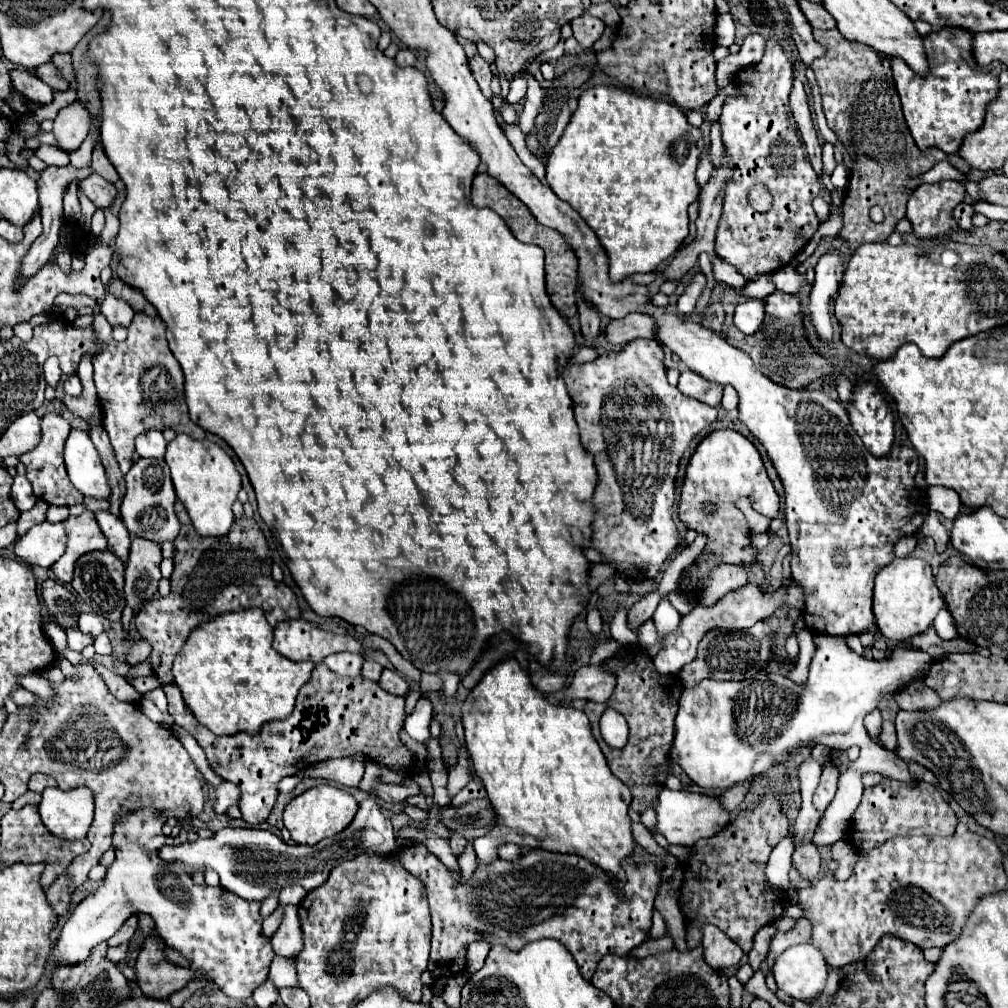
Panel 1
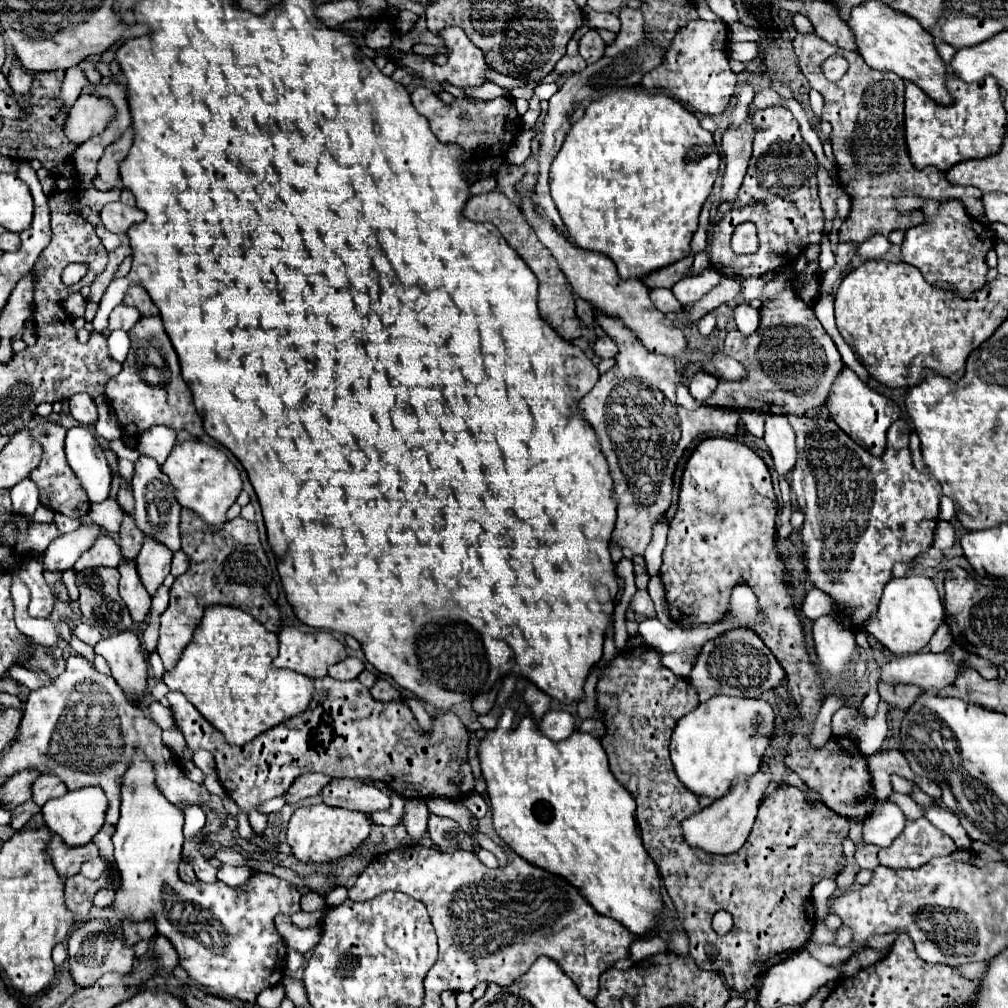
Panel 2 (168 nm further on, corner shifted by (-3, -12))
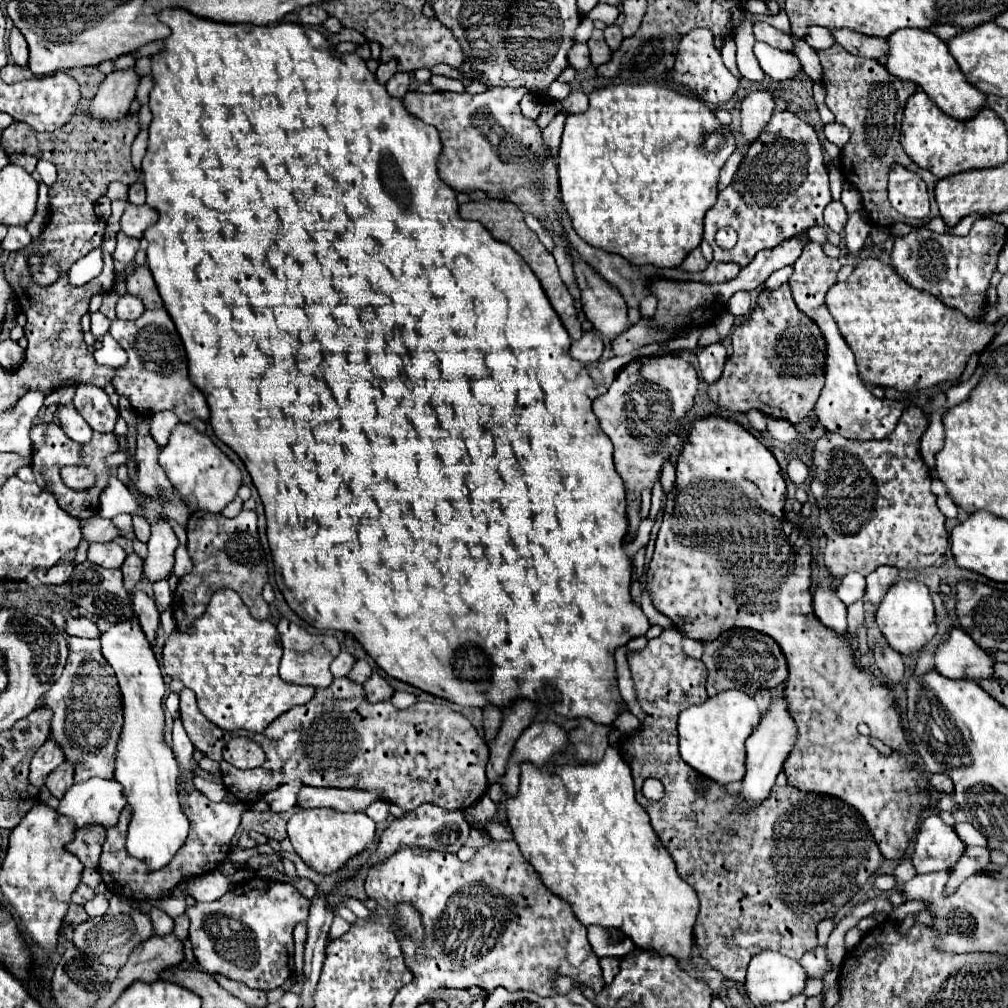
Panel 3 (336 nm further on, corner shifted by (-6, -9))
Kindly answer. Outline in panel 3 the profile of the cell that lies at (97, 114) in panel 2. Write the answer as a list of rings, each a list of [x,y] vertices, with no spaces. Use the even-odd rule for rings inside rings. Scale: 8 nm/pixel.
[[[135,67],[113,71],[99,85],[97,95],[91,101],[91,115],[95,119],[121,119],[129,113],[131,101],[135,99],[139,75]]]

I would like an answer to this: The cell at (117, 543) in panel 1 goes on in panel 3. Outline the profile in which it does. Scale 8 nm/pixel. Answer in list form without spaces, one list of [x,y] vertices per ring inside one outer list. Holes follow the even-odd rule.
[[[135,591],[133,609],[135,609],[135,615],[137,615],[149,643],[155,645],[155,635],[157,635],[157,627],[159,627],[159,611],[157,611],[153,599],[147,597],[143,591]]]

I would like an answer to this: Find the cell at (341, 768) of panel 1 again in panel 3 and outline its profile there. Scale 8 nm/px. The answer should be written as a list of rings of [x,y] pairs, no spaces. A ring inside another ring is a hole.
[[[289,781],[269,793],[265,793],[265,801],[269,803],[271,811],[275,813],[283,813],[283,811],[291,811],[295,807],[295,801],[297,801],[297,793],[299,789],[303,787],[301,781]]]

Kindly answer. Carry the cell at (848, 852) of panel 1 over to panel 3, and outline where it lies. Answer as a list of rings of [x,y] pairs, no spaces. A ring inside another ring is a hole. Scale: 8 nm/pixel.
[[[875,875],[875,887],[881,891],[891,891],[897,887],[897,881],[893,875]]]

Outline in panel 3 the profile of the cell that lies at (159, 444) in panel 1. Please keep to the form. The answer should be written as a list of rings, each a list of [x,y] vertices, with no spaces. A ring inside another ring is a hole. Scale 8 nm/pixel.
[[[155,413],[151,417],[151,433],[153,433],[153,439],[157,441],[159,447],[163,447],[167,441],[169,441],[169,435],[173,431],[173,427],[179,423],[177,415],[175,413]]]

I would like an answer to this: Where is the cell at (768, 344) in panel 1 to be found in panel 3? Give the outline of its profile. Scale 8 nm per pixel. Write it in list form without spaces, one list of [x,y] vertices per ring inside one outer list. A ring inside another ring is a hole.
[[[781,285],[779,289],[763,289],[759,293],[753,313],[743,321],[743,325],[735,327],[733,355],[725,363],[719,381],[709,385],[709,397],[717,405],[735,405],[735,411],[741,413],[759,409],[767,417],[775,419],[783,417],[795,425],[813,409],[825,381],[823,373],[825,373],[825,341],[821,337],[821,331],[809,317],[805,317],[805,313],[797,309],[789,285]]]

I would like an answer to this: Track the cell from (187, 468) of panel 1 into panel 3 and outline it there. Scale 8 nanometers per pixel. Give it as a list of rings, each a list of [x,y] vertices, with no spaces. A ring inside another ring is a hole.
[[[179,423],[173,429],[169,443],[159,451],[159,465],[171,479],[177,495],[181,495],[191,509],[221,513],[223,507],[235,499],[237,489],[241,487],[239,467],[229,461],[229,457],[205,433],[199,433],[189,423]]]

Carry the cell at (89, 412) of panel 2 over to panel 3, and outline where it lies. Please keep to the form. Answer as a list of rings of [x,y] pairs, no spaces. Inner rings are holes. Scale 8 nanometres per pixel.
[[[77,385],[77,393],[73,399],[77,411],[83,415],[83,419],[91,425],[93,431],[99,433],[111,433],[117,423],[117,409],[111,405],[105,389],[97,385]]]

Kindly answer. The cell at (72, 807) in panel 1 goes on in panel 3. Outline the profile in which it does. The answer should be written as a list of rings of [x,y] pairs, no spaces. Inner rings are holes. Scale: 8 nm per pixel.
[[[91,777],[83,783],[75,783],[59,803],[59,813],[75,819],[77,829],[89,825],[113,827],[119,821],[119,813],[127,805],[121,783],[115,779]]]

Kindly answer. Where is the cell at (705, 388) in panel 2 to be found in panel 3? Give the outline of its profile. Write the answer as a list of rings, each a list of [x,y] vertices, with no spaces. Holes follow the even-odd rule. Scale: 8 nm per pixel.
[[[713,343],[709,347],[703,347],[703,349],[699,350],[694,348],[689,351],[699,359],[703,381],[707,385],[715,383],[723,373],[723,365],[725,365],[725,357],[727,357],[727,351],[725,351],[723,343]]]

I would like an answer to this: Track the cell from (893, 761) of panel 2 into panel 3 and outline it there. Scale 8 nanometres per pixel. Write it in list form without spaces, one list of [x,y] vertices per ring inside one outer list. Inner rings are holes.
[[[943,773],[931,775],[931,785],[933,785],[937,791],[941,791],[941,793],[947,793],[947,795],[953,793],[953,781],[951,781],[947,775],[943,775]]]

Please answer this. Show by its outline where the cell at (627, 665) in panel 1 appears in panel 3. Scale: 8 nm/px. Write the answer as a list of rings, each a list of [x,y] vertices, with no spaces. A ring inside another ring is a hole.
[[[663,629],[647,647],[629,655],[629,667],[637,699],[647,713],[645,723],[635,735],[627,737],[619,751],[629,763],[635,781],[637,801],[651,817],[651,825],[665,849],[671,853],[681,879],[685,879],[699,895],[701,909],[695,923],[695,945],[699,955],[727,979],[745,983],[747,965],[753,955],[763,949],[779,951],[791,959],[801,959],[803,953],[817,947],[817,923],[835,917],[837,911],[881,869],[881,855],[863,817],[845,801],[821,793],[803,793],[793,785],[775,785],[769,797],[751,809],[741,809],[739,795],[729,795],[723,785],[697,773],[679,755],[677,717],[683,709],[699,705],[707,699],[705,679],[707,669],[701,661],[683,653],[683,635],[677,629]],[[655,777],[663,783],[665,795],[661,801],[649,801],[641,793],[645,779]]]

